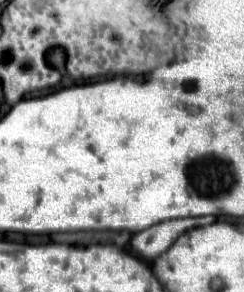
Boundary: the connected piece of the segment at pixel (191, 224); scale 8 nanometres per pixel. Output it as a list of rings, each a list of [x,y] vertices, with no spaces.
[[[204,216],[204,218],[182,218],[182,220],[170,220],[170,222],[160,222],[158,226],[150,226],[150,230],[142,230],[138,234],[132,236],[132,250],[136,250],[136,254],[140,258],[146,260],[154,260],[158,254],[166,252],[174,240],[184,234],[186,230],[192,228],[200,228],[204,224],[212,224],[214,218],[212,216]]]

